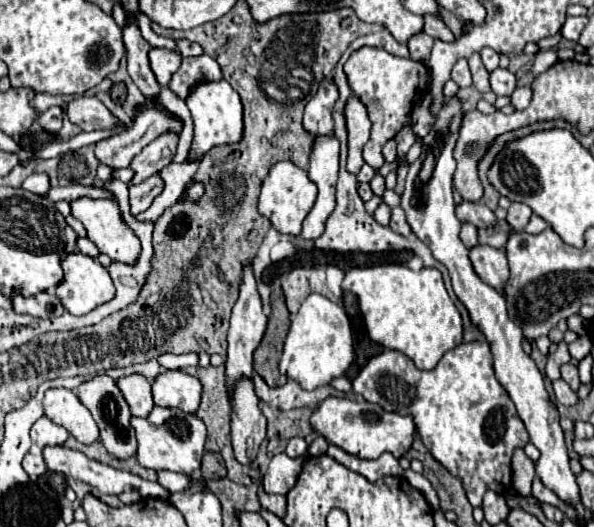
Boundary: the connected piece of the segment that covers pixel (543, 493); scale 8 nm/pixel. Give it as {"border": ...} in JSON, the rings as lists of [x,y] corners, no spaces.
{"border":[[[535,478],[535,480],[533,480],[533,492],[535,492],[535,498],[537,498],[539,502],[555,504],[555,506],[559,506],[559,508],[563,510],[563,504],[559,504],[559,500],[555,500],[555,494],[553,494],[549,488],[545,488],[545,486],[543,486],[543,482],[541,482],[539,478]]]}

